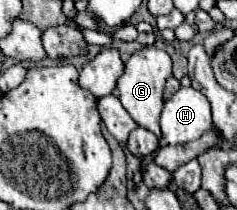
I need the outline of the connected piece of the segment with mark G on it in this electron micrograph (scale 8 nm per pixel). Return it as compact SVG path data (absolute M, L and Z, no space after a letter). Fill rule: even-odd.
M149 46L149 48L141 48L129 56L129 60L125 62L125 72L117 82L119 100L125 106L125 110L131 114L131 118L139 126L151 130L157 136L159 136L159 116L163 110L163 86L169 76L171 76L169 54L165 50Z

